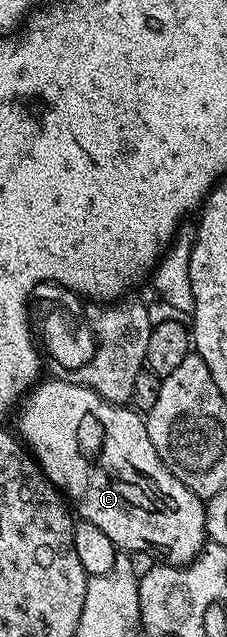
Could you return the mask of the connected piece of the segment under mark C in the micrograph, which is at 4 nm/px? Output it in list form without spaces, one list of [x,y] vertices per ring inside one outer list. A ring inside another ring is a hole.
[[[52,377],[46,379],[46,383],[44,381],[38,382],[24,396],[23,402],[19,407],[19,412],[21,411],[20,438],[23,440],[24,446],[31,452],[33,458],[36,459],[37,464],[40,465],[41,472],[53,482],[53,486],[58,491],[63,493],[64,498],[71,504],[72,510],[78,516],[81,514],[80,518],[84,522],[103,529],[103,533],[107,537],[111,537],[114,547],[124,549],[126,552],[145,550],[166,564],[182,565],[192,562],[207,542],[205,533],[205,503],[195,493],[191,493],[191,489],[187,489],[187,485],[183,485],[183,481],[179,481],[179,477],[175,477],[169,472],[167,465],[163,465],[159,453],[155,453],[155,445],[151,445],[151,437],[147,437],[144,418],[132,406],[108,403],[103,397],[99,397],[99,393],[91,390],[90,387],[75,385],[74,383],[68,383],[62,379]]]

